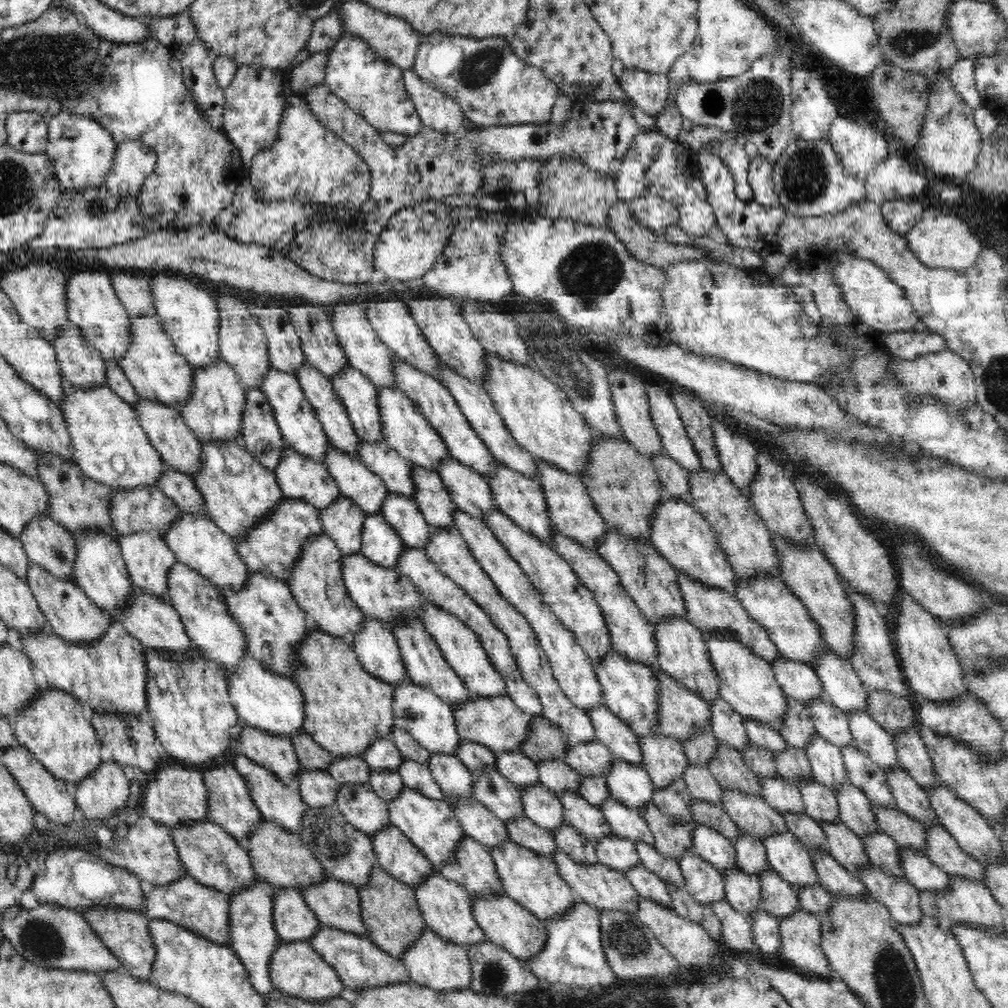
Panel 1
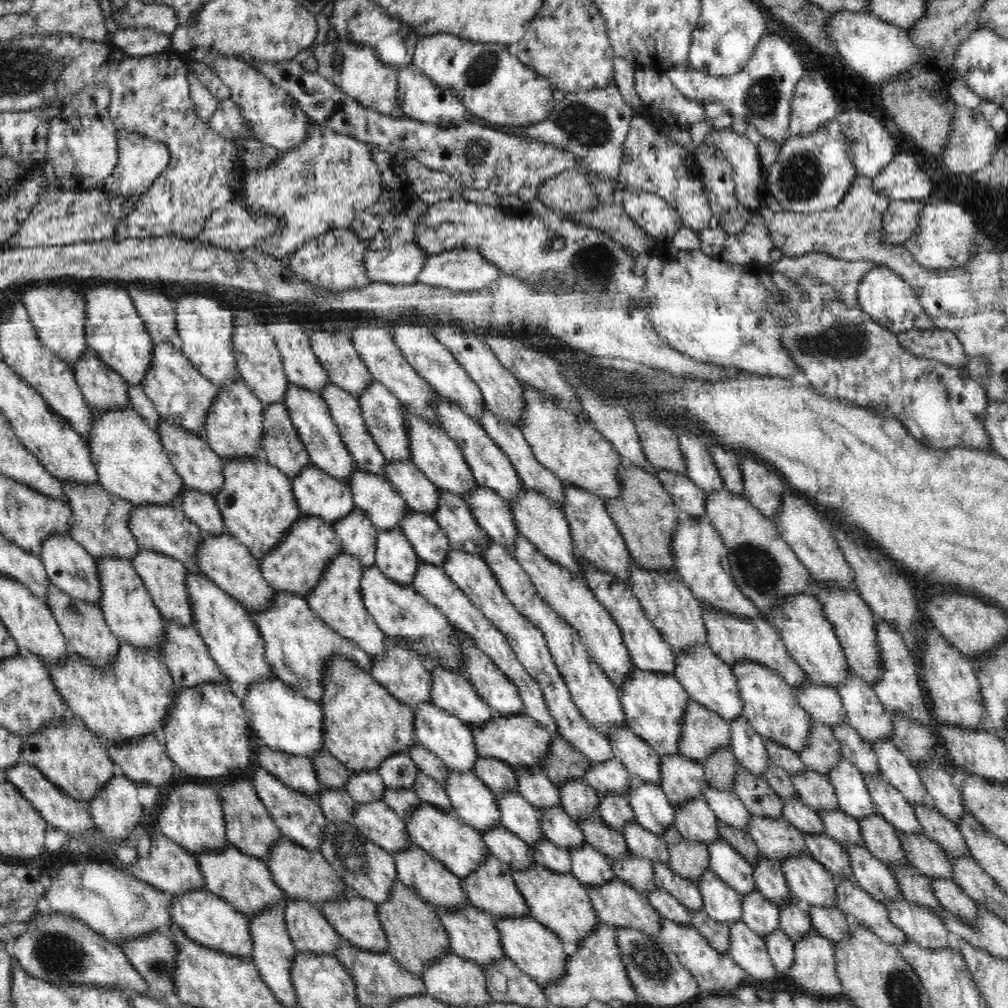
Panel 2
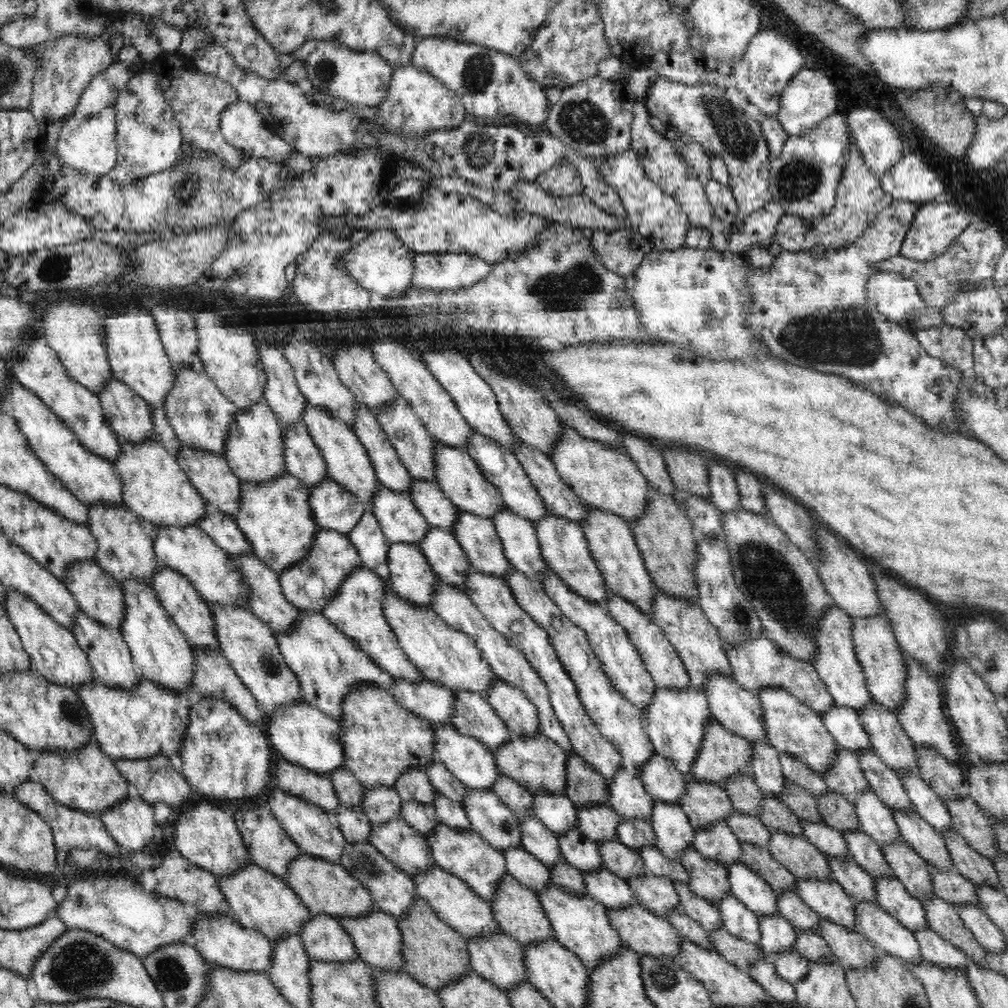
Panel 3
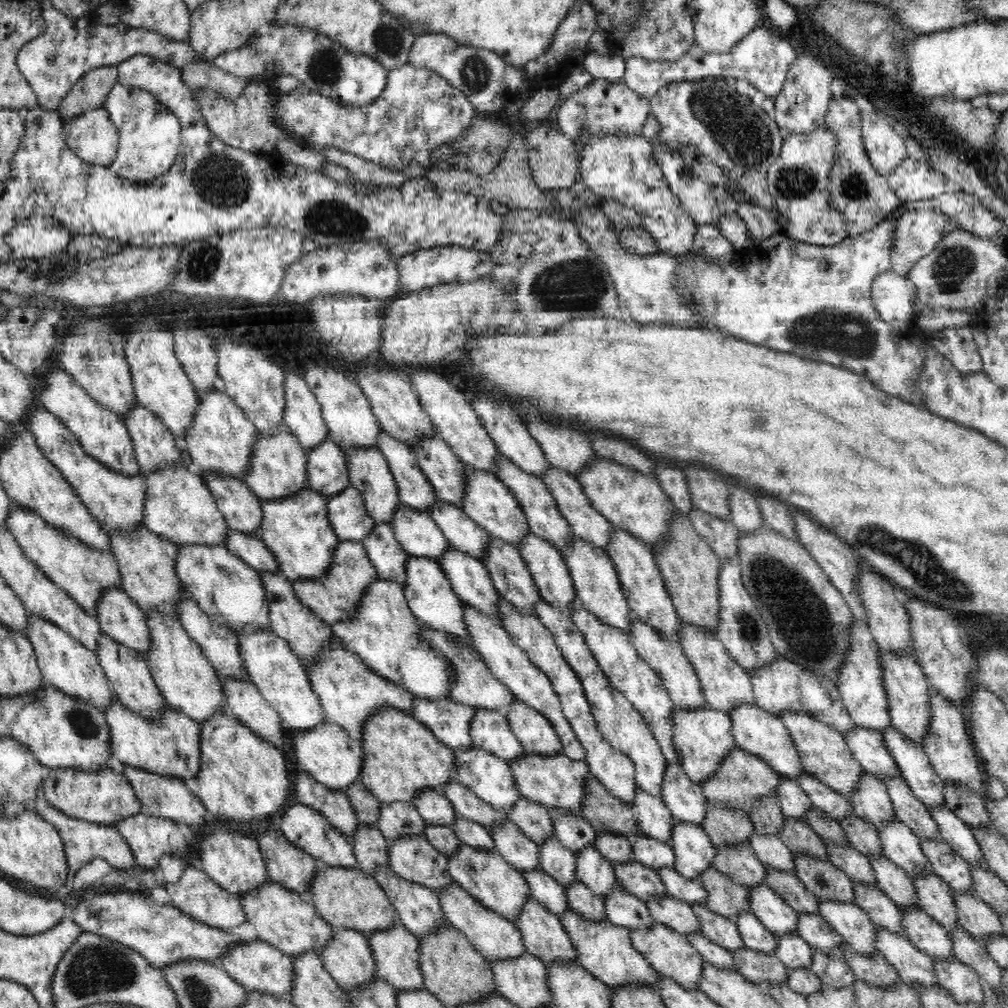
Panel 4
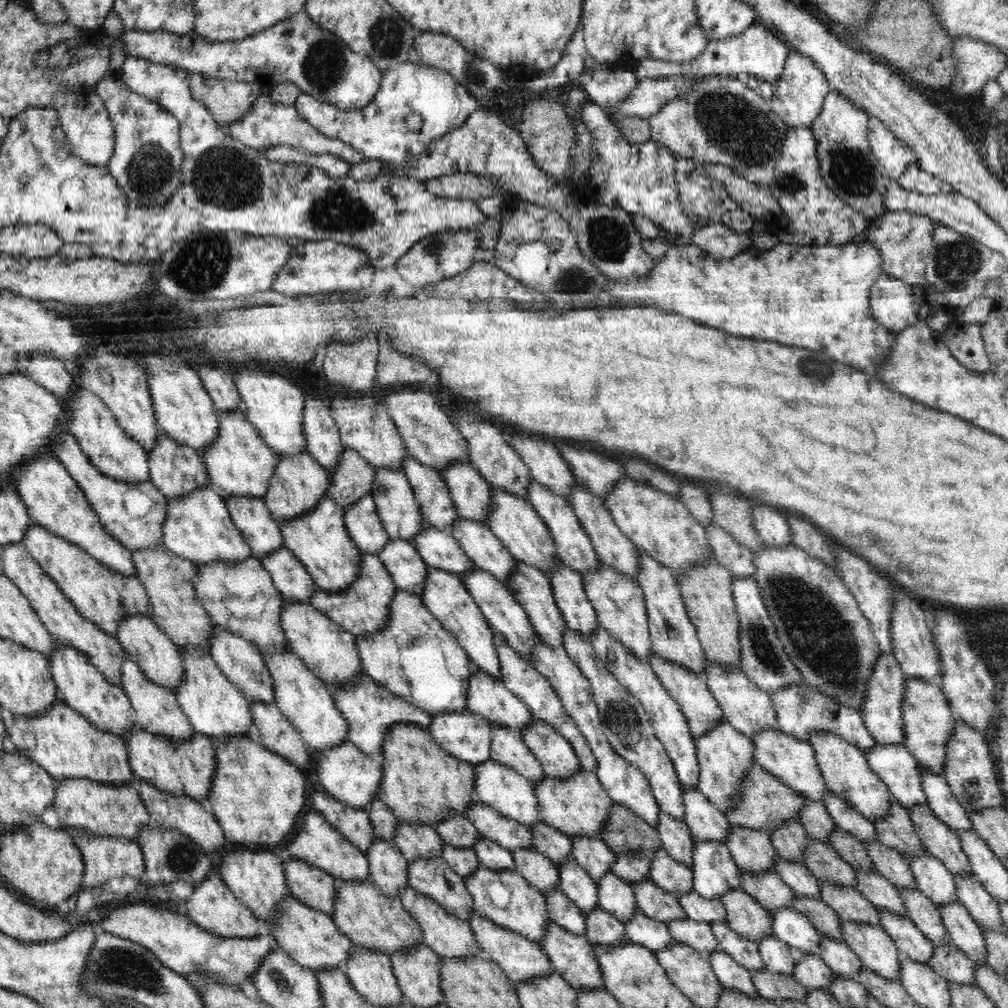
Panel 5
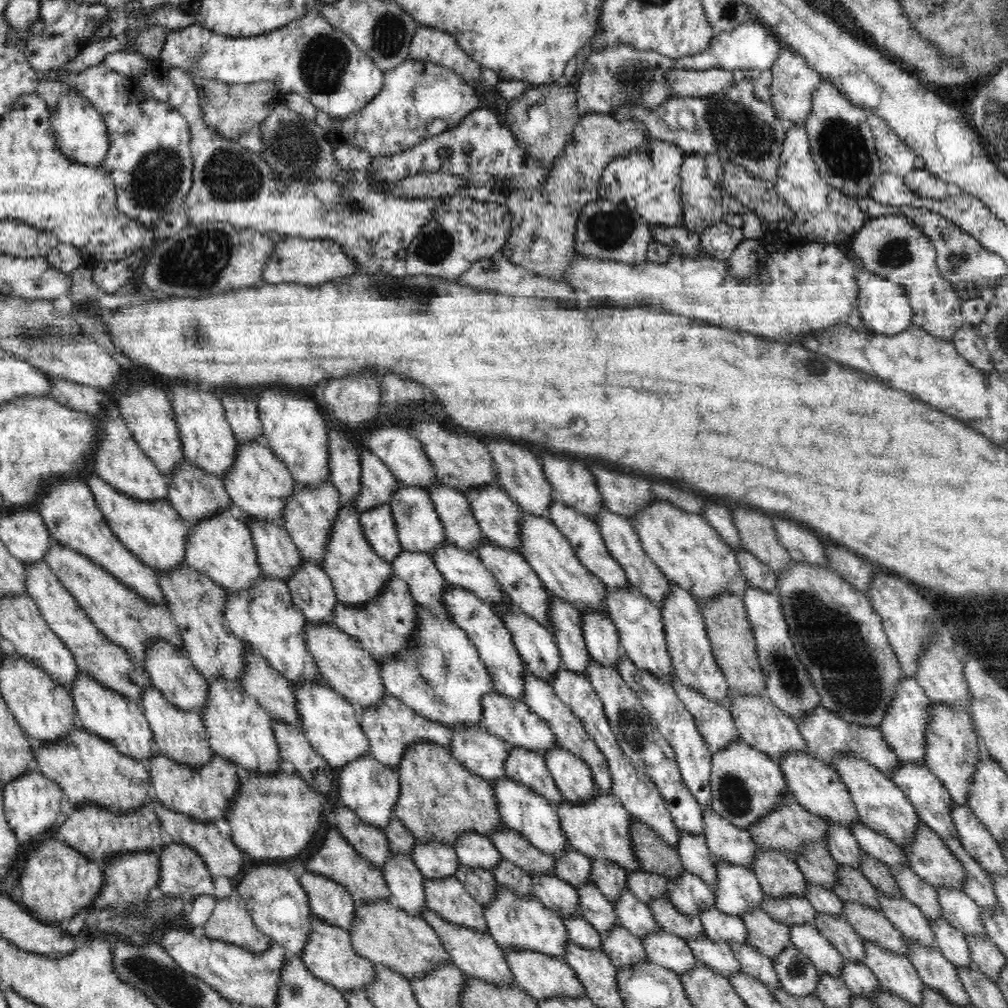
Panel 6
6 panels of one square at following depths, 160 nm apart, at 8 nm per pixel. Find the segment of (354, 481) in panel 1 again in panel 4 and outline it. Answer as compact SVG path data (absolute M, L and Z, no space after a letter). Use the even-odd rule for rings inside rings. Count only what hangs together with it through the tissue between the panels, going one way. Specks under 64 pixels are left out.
M400 503L396 506L389 525L392 527L395 539L409 555L424 556L437 560L448 547L452 547L440 527L426 511L420 511Z

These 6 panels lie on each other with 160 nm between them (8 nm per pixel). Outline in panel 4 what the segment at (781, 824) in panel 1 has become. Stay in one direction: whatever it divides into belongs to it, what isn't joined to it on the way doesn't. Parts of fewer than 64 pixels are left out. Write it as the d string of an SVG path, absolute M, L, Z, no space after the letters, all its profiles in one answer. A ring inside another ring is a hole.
M807 854L793 856L795 874L819 899L855 902L851 878L833 862Z

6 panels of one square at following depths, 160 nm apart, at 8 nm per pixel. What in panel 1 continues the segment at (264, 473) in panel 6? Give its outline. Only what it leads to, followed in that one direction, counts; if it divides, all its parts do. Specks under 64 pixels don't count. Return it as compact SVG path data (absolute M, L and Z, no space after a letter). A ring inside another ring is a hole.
M144 315L131 318L129 333L131 334L130 346L117 365L131 382L137 395L142 399L152 399L174 408L183 405L192 392L194 368L177 353L173 340L163 329L161 319L158 316Z

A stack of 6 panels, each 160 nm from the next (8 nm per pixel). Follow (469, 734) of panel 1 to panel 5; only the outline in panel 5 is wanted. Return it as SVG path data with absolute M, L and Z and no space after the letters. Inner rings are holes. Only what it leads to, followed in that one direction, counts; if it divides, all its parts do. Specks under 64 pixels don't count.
M576 772L570 778L548 778L533 783L541 818L569 838L578 836L603 837L607 814L612 808L612 799L597 778L595 772Z

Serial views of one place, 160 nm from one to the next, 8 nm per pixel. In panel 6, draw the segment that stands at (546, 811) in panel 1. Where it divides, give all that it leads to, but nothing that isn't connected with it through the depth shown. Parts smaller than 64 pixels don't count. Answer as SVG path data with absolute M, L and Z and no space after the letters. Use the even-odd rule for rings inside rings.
M629 889L621 890L619 899L613 905L619 924L637 937L646 938L660 929L650 907Z

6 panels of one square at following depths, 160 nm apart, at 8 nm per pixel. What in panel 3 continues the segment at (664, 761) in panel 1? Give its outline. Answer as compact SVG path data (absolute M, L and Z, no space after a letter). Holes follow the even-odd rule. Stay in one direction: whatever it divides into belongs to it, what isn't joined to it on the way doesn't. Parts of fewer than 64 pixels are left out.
M684 774L686 792L679 798L679 805L687 814L694 830L716 821L725 821L732 812L732 801L723 788L712 782L698 782L691 774Z

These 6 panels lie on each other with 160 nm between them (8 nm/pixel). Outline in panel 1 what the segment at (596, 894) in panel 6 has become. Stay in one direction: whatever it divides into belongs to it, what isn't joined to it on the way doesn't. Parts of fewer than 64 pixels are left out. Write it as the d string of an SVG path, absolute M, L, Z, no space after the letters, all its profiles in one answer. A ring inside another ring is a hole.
M493 768L474 775L473 793L476 800L504 822L525 815L521 790Z

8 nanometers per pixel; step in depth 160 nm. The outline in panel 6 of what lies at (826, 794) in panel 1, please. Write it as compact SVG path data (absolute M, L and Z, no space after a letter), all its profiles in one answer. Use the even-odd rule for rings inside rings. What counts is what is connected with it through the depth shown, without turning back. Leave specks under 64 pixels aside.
M940 917L928 919L934 931L934 940L937 940L937 948L956 967L972 967L970 949L965 934L952 926L947 919Z

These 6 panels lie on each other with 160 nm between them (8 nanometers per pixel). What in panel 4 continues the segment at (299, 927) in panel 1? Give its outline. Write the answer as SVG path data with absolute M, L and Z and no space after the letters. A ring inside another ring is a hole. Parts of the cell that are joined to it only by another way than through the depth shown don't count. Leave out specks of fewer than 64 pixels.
M341 929L334 932L332 940L318 953L325 969L346 992L364 988L380 978L367 938L360 931Z

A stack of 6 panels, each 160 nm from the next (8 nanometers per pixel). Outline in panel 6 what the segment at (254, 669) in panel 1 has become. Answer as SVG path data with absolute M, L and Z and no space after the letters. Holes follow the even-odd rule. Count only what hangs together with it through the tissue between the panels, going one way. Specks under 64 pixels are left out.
M366 754L342 766L337 771L337 779L338 796L342 802L351 808L360 820L383 830L389 823L390 816L394 814L393 806L400 796L400 778L397 772Z

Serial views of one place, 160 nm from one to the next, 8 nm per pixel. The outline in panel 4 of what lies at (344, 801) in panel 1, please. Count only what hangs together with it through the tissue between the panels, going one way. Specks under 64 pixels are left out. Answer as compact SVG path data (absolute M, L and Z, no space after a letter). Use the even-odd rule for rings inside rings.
M406 836L400 837L399 840L389 840L388 858L389 867L400 877L424 885L433 891L447 889L448 885L454 883L447 867L448 856L433 848L424 836Z

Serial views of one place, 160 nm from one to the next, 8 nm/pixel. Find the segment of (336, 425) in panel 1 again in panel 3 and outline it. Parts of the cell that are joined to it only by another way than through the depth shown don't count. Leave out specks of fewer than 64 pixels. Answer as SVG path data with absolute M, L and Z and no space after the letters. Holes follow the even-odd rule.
M358 401L355 402L355 413L353 425L350 427L367 450L379 484L407 494L412 476L400 462L396 449L380 428L377 418L366 405Z

